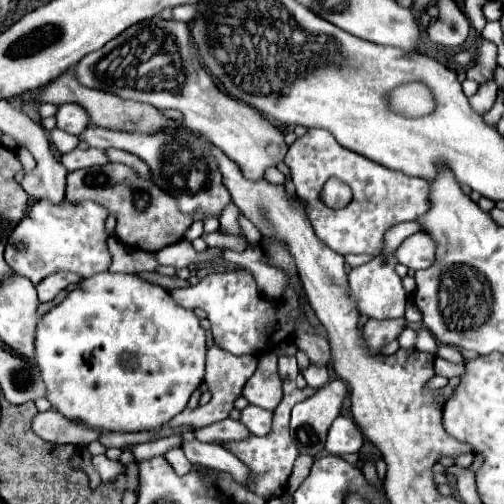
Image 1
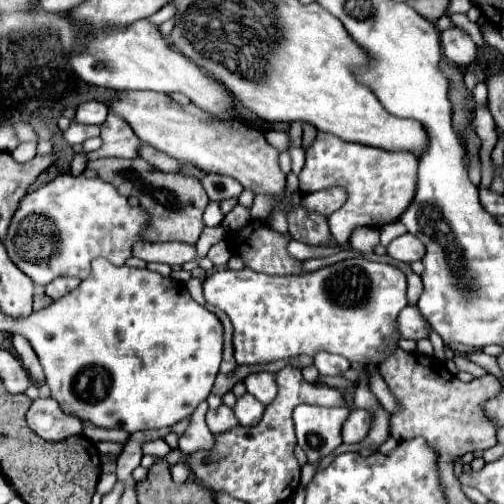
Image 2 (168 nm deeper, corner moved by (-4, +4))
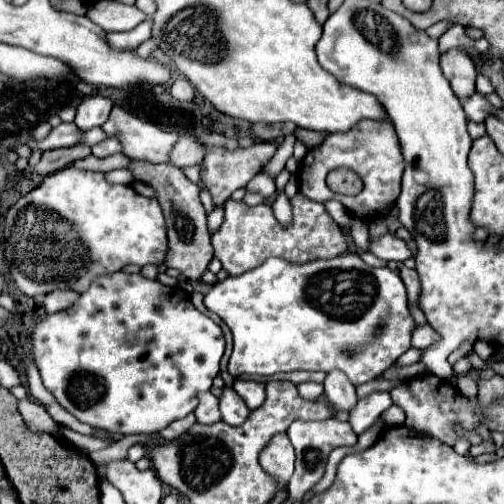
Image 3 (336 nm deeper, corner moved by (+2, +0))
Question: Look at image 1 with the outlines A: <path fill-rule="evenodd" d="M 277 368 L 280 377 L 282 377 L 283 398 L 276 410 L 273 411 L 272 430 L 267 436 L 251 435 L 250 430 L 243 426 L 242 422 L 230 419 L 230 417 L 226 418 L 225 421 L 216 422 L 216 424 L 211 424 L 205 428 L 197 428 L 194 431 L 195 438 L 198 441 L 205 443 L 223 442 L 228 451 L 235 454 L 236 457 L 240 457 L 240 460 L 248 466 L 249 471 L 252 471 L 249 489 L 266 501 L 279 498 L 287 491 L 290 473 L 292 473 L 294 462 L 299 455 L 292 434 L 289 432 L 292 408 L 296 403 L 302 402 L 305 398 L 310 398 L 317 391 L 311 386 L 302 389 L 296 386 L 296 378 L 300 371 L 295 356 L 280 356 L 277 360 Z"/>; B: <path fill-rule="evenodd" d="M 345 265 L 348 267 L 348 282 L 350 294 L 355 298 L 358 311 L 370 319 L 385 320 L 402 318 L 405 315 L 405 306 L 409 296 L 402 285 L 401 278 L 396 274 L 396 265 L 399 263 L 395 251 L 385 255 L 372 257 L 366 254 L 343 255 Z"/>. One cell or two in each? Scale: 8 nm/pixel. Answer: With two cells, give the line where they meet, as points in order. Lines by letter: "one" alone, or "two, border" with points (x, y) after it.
A: two, border (251, 435), (246, 439), (227, 441), (225, 443)
B: two, border (373, 259), (360, 265), (348, 269)

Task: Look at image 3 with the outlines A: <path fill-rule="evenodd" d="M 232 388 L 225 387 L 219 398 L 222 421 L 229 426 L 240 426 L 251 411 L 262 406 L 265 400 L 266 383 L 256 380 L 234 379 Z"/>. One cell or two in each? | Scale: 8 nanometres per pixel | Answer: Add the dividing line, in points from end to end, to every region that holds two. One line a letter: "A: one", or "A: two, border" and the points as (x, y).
A: two, border (233, 387), (241, 400), (251, 410)

